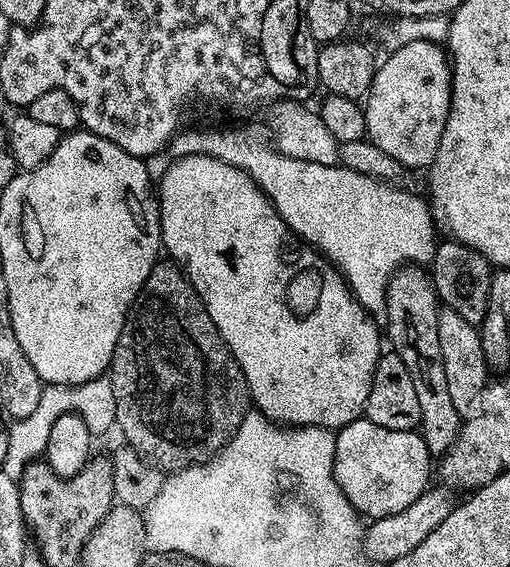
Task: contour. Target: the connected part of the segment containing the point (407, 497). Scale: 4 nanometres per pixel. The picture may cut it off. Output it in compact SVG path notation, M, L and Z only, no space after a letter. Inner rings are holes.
M359 418L336 432L334 473L340 490L363 517L400 514L427 491L432 457L417 431L384 430L376 422ZM427 483L427 484L426 484Z

